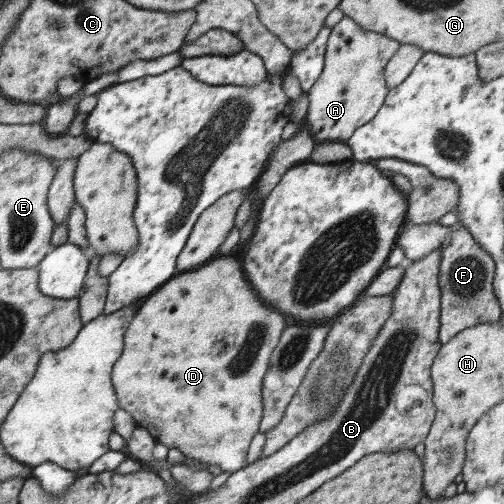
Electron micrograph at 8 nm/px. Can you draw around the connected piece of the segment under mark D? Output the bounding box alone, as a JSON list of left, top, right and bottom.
[111,255,287,472]

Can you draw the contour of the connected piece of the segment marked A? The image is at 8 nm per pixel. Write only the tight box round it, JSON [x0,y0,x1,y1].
[303,15,400,142]

